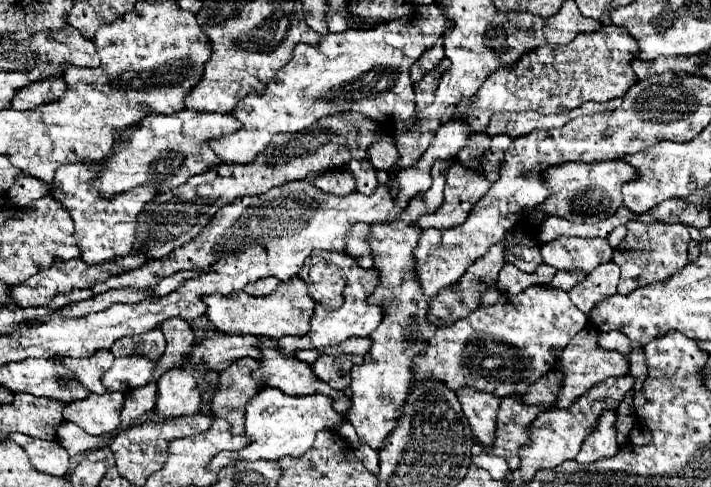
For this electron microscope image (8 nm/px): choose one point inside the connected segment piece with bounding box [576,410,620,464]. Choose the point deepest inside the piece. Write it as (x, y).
(602, 444)

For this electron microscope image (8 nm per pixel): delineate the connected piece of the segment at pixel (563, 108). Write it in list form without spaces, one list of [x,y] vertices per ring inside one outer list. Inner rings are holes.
[[[610,24],[598,30],[598,34],[580,34],[570,44],[542,46],[524,54],[514,70],[506,68],[490,74],[474,102],[460,102],[456,108],[458,114],[470,114],[480,108],[490,112],[536,110],[540,114],[562,114],[582,106],[584,102],[608,102],[622,98],[636,82],[636,74],[630,64],[638,52],[638,42],[634,42],[628,30]]]

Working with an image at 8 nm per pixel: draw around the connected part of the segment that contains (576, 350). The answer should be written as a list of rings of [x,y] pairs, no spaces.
[[[586,328],[582,330],[582,334],[576,334],[572,338],[572,342],[566,346],[566,350],[562,350],[560,358],[558,358],[558,368],[564,370],[564,386],[558,394],[558,408],[568,408],[572,406],[580,396],[584,396],[592,386],[604,382],[606,378],[618,378],[618,376],[626,376],[630,370],[630,360],[626,356],[622,356],[616,350],[604,350],[598,346],[598,332],[594,328]]]

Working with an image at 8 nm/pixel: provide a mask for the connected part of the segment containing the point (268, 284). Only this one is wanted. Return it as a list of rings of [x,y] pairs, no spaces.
[[[262,278],[262,280],[258,280],[258,282],[250,282],[250,284],[246,284],[244,286],[244,292],[246,294],[252,294],[252,296],[268,296],[268,294],[272,294],[274,292],[274,288],[278,286],[278,282],[280,280],[276,280],[276,278]]]

